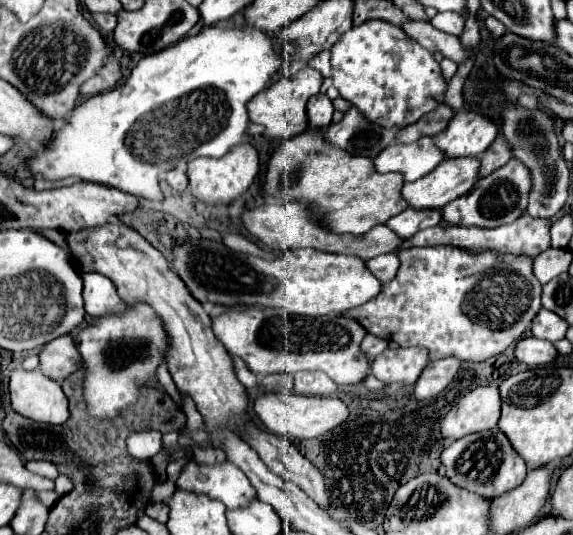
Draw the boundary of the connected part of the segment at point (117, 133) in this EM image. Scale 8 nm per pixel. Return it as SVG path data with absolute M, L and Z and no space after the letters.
M250 25L204 27L200 33L184 37L176 45L162 49L162 53L140 59L124 85L84 99L70 113L66 125L58 129L54 141L46 149L38 151L28 165L32 173L40 173L50 181L76 175L82 181L116 187L126 193L160 201L160 171L176 167L180 159L192 161L202 155L222 157L246 141L250 125L246 103L270 87L274 77L280 75L280 67L288 61L282 55L284 47L286 43L280 39L280 31L264 33Z

